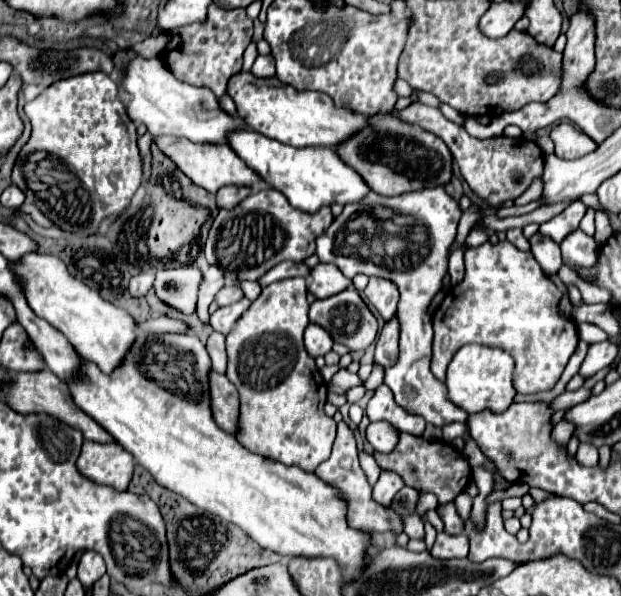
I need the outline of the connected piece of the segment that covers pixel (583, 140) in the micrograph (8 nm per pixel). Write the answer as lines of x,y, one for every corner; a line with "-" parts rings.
568,121
558,123
552,129
550,137
556,143
556,155
562,159
578,159
598,147
586,133
582,133

